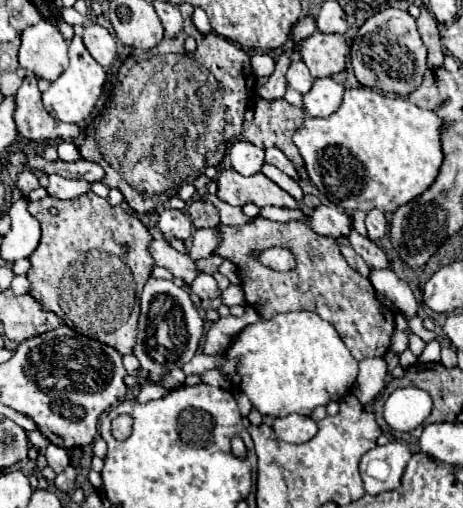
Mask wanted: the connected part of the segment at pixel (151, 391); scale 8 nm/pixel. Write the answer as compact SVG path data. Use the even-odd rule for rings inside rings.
M148 382L148 384L144 384L142 386L142 390L140 390L140 394L138 394L138 398L136 398L136 402L140 402L140 404L144 404L144 402L150 402L150 400L156 400L156 398L162 398L162 396L166 396L168 394L168 390L164 390L160 384L154 384L154 382Z

